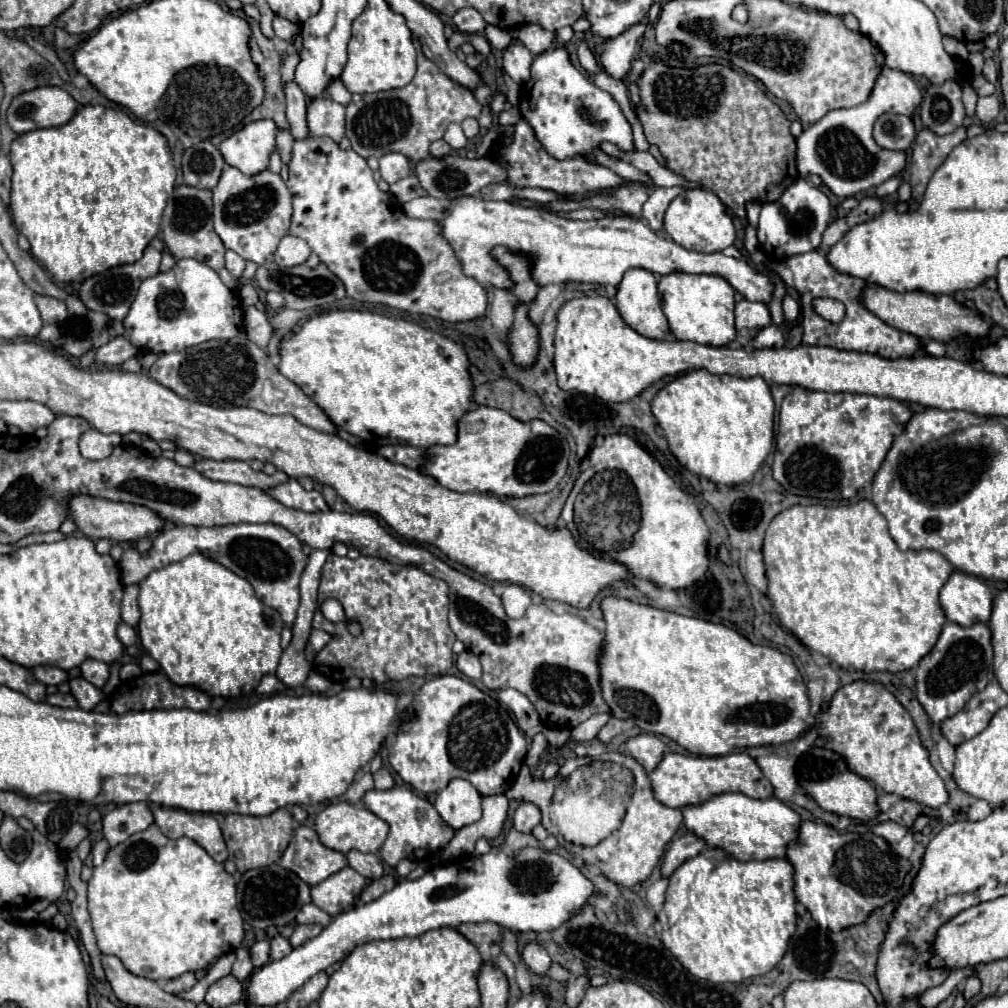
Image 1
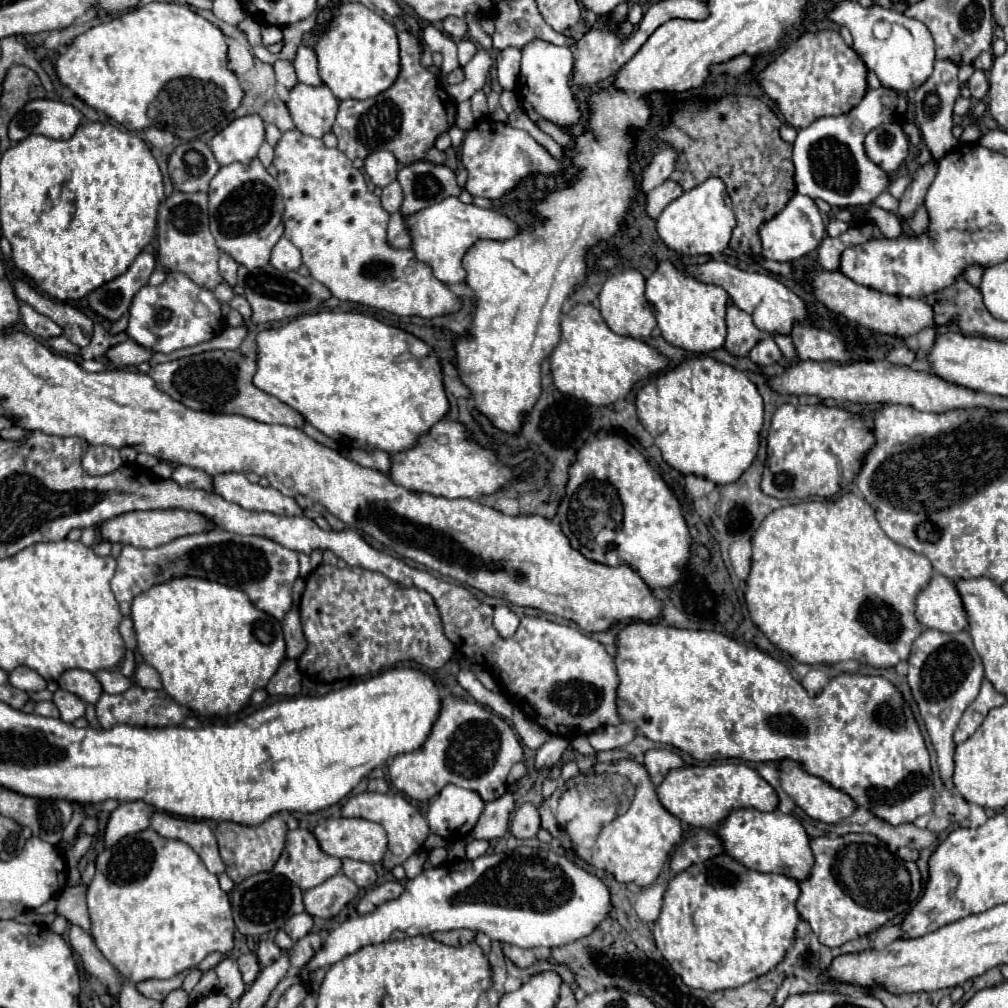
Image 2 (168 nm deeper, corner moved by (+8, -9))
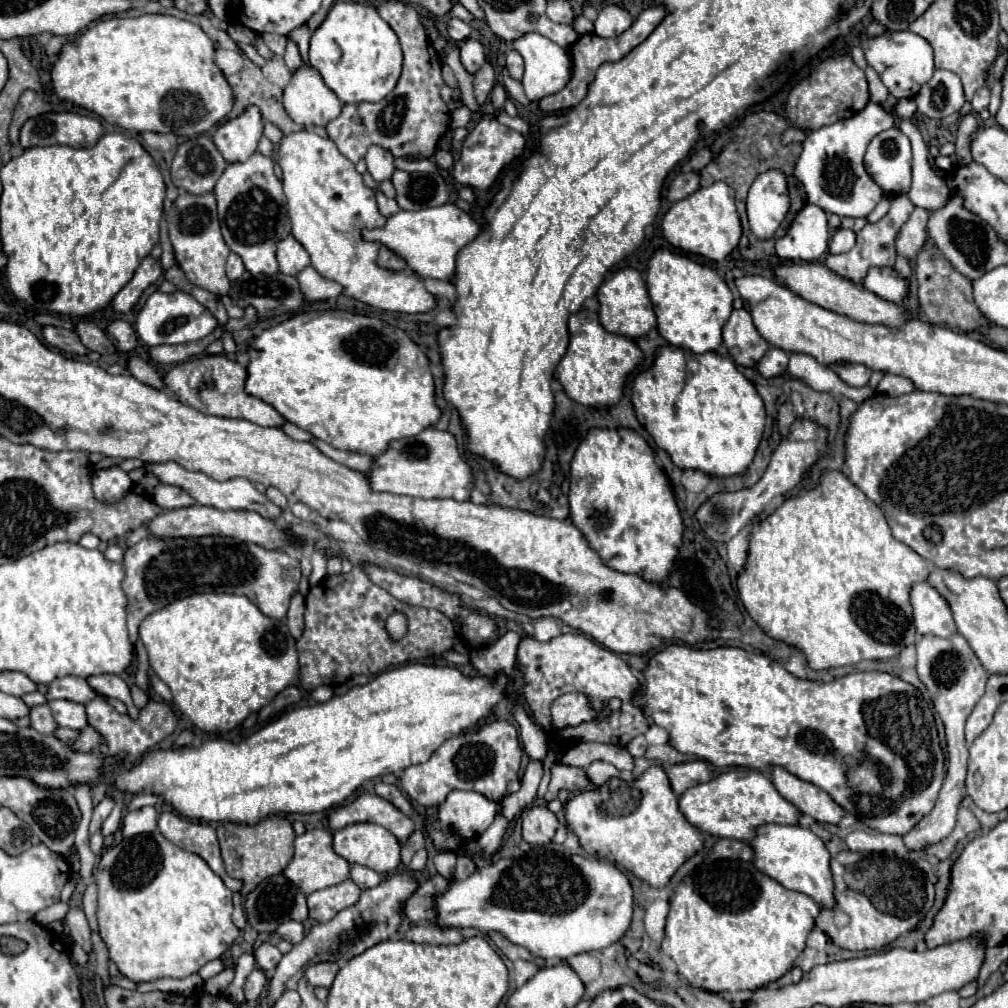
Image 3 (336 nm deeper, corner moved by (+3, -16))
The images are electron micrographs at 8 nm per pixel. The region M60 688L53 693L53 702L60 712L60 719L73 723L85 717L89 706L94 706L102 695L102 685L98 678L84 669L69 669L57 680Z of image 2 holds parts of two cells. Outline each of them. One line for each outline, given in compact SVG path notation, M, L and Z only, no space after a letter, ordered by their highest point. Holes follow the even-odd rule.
M69 669L57 680L61 689L74 693L89 706L94 706L102 695L102 685L98 678L84 669Z
M61 688L53 693L53 702L59 709L60 719L66 723L73 723L73 721L85 717L84 713L89 709L89 705L80 697Z

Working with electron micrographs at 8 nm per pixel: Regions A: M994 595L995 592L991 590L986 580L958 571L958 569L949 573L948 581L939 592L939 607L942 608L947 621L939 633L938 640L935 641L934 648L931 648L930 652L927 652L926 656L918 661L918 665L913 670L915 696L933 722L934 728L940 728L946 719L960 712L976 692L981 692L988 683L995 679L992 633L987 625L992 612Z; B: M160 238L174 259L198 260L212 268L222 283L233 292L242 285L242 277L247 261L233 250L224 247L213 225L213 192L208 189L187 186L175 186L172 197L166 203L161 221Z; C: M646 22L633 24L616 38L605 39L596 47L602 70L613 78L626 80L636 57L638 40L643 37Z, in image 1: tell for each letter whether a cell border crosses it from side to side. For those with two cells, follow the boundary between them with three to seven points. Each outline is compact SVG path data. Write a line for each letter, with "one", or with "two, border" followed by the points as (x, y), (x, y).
A: two, border (947, 621), (953, 621), (964, 626), (978, 621), (986, 623)
B: two, border (227, 250), (224, 253), (225, 268), (231, 275), (241, 280)
C: one

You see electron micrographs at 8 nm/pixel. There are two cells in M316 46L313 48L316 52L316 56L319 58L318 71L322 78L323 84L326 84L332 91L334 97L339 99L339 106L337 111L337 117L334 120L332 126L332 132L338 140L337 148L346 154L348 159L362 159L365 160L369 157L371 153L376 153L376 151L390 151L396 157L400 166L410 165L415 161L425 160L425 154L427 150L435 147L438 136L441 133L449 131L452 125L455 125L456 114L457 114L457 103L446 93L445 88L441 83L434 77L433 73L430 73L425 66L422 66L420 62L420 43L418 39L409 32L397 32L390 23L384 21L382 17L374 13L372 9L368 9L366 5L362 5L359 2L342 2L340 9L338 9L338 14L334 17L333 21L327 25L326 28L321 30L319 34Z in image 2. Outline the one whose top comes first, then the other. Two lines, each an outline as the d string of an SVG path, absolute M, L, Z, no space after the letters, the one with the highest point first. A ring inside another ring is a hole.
M342 2L333 21L321 30L313 48L319 58L318 71L323 84L332 91L339 101L345 99L371 99L390 89L400 74L399 40L397 29L382 17L359 2Z
M397 32L399 40L400 74L394 85L377 97L371 99L345 99L339 101L337 117L332 126L332 132L338 140L337 148L346 154L348 159L365 160L376 151L390 151L396 157L400 166L410 165L415 161L425 160L427 150L435 147L438 136L449 131L455 125L457 103L446 93L445 88L420 62L420 43L409 32Z

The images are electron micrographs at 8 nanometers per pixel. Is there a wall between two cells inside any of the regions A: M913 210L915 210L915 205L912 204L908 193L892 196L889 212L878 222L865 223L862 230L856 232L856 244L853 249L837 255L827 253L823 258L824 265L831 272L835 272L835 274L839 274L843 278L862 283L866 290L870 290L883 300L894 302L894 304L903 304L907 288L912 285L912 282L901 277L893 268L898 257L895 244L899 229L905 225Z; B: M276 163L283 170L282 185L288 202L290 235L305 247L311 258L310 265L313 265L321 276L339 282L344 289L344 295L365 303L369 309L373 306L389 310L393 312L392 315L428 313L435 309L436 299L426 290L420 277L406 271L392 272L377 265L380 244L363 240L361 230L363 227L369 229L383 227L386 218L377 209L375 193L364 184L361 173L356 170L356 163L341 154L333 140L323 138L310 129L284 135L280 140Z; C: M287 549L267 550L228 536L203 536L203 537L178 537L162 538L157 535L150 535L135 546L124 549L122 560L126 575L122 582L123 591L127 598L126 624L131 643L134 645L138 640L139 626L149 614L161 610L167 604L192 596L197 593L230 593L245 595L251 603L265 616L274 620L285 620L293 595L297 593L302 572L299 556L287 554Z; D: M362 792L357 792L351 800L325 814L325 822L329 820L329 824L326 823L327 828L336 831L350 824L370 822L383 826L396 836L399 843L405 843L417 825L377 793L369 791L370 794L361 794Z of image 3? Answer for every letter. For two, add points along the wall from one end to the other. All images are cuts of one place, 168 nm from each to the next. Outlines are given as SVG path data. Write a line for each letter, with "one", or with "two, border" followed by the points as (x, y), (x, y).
A: two, border (892, 267), (873, 266), (861, 280), (862, 282)
B: one
C: one
D: one

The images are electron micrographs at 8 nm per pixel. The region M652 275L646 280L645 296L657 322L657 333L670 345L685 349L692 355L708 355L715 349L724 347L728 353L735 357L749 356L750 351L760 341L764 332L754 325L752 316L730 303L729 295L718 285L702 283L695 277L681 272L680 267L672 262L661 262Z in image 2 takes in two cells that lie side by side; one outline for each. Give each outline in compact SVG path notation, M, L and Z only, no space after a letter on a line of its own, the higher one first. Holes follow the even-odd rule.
M661 262L646 280L645 296L657 322L657 333L670 345L692 355L708 355L723 347L727 326L725 313L729 295L718 285L702 283L681 272L672 262Z
M733 303L727 306L725 323L727 334L723 347L735 357L749 356L750 351L764 336L764 332L754 325L752 316Z

